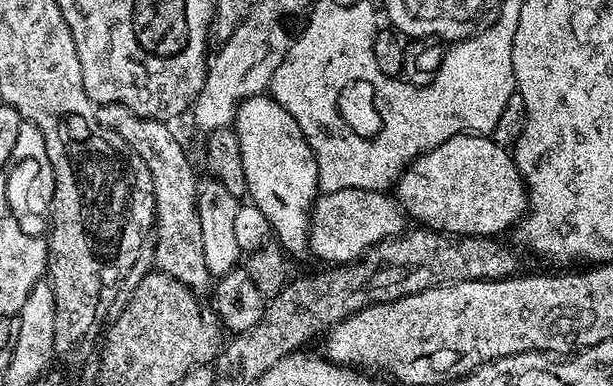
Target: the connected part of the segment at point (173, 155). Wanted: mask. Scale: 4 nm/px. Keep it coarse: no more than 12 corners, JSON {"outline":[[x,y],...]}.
{"outline":[[100,105],[151,170],[156,271],[208,293],[199,179],[164,120]]}

